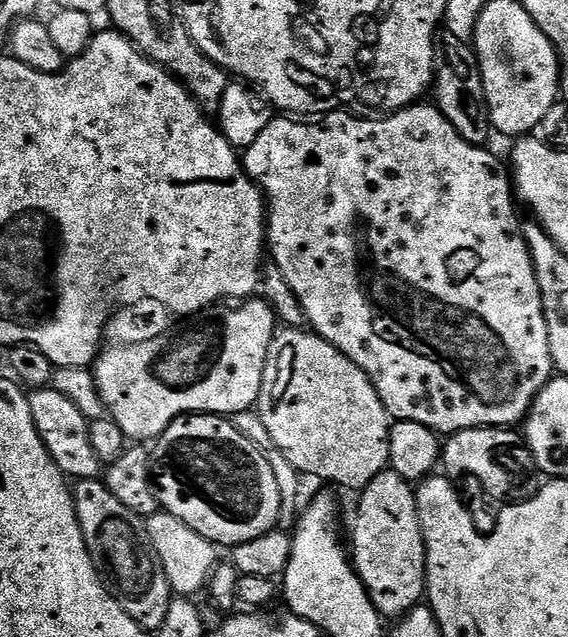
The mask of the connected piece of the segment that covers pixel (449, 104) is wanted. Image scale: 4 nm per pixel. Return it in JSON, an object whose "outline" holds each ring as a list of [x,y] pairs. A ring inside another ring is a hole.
{"outline":[[[446,28],[440,29],[437,38],[437,69],[433,83],[434,105],[466,142],[486,147],[487,141],[493,138],[493,127],[487,111],[483,77],[479,61],[475,58],[475,51],[468,43],[457,40],[457,36],[453,36],[453,32],[449,32]]]}

